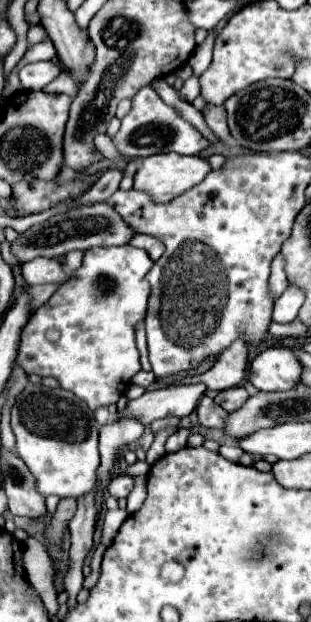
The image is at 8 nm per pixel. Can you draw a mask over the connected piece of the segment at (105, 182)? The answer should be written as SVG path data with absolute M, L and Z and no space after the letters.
M110 168L106 172L102 172L100 180L88 190L84 192L80 198L76 198L80 204L96 204L96 202L106 202L116 190L118 184L122 180L122 172L118 168Z

